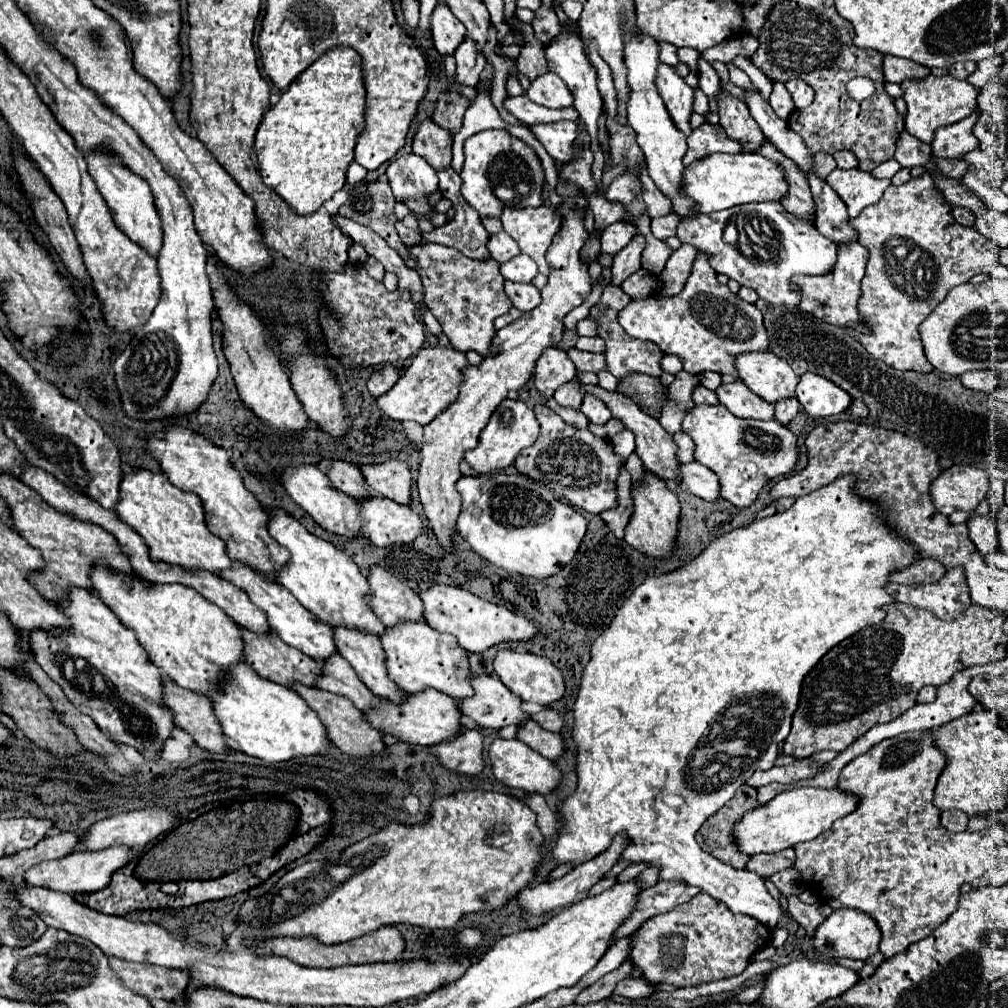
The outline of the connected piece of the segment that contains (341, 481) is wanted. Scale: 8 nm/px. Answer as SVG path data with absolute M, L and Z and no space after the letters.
M321 459L317 465L331 481L337 489L345 491L351 497L367 497L367 485L365 479L361 477L361 471L347 461L341 459Z

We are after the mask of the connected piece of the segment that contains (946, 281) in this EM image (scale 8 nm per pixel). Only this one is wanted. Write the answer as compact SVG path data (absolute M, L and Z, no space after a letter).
M923 173L921 177L909 179L905 185L891 185L879 203L869 205L859 217L849 219L849 225L857 231L861 245L869 249L867 273L861 285L861 299L857 305L859 317L867 327L867 333L857 333L851 327L843 327L847 335L853 335L875 359L887 363L899 371L931 371L933 365L925 357L923 341L919 335L919 325L923 319L945 299L951 287L967 283L977 273L989 273L991 267L999 261L999 247L991 243L975 227L965 227L955 221L951 215L951 205L943 199L943 193L937 189L933 177Z

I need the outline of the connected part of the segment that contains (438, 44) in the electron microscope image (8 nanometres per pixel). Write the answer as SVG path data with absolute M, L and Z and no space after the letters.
M437 3L431 15L433 45L441 55L453 55L465 37L465 25L443 3Z

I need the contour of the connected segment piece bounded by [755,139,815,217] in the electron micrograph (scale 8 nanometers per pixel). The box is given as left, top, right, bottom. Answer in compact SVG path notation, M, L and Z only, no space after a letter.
M763 139L763 143L757 147L759 155L763 155L765 159L775 161L779 167L783 167L785 171L785 181L789 185L789 191L785 193L785 197L781 199L781 203L785 205L785 209L789 213L793 213L795 217L809 217L813 213L813 195L807 183L805 173L799 169L799 165L789 159L787 155L783 155L769 139Z

